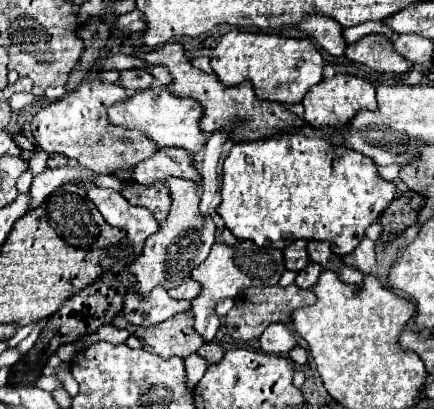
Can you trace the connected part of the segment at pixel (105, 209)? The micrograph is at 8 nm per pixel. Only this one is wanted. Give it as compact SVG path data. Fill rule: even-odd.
M91 185L87 189L87 197L97 205L103 219L119 229L127 231L127 237L123 243L115 247L105 247L105 253L115 255L117 259L123 259L131 263L143 253L145 239L159 229L159 223L151 217L151 213L145 207L129 205L119 191L113 189L101 189Z

